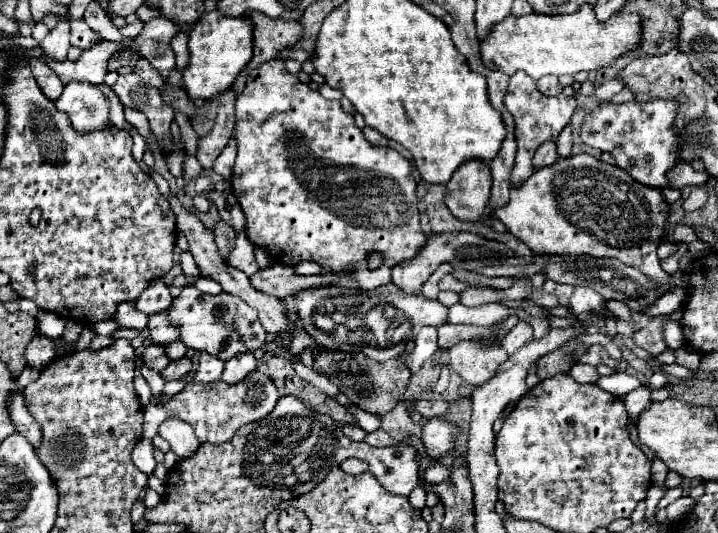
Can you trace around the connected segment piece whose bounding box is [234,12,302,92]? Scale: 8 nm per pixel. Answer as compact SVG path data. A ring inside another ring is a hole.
M246 12L246 16L254 22L254 56L250 64L244 68L240 78L234 82L236 92L244 88L244 78L250 70L260 64L272 60L282 48L292 48L302 38L302 26L298 22L288 22L282 18L268 18L260 12Z

